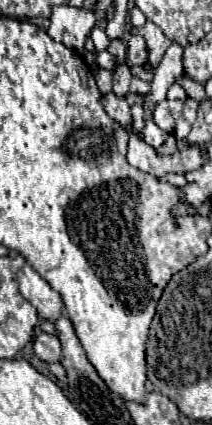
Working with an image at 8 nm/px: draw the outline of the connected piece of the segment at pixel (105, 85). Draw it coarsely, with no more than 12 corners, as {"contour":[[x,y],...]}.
{"contour":[[99,69],[96,84],[103,95],[111,93],[113,73]]}

